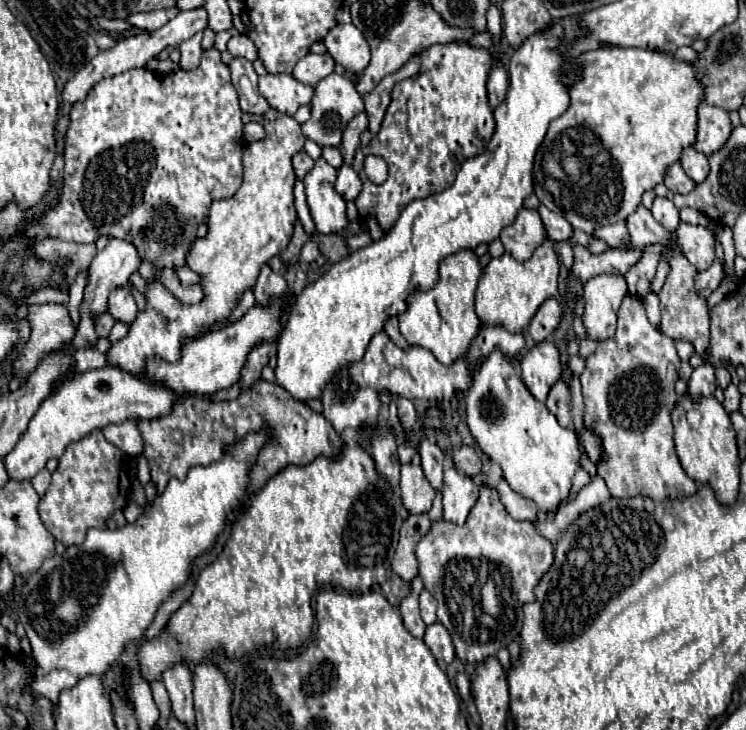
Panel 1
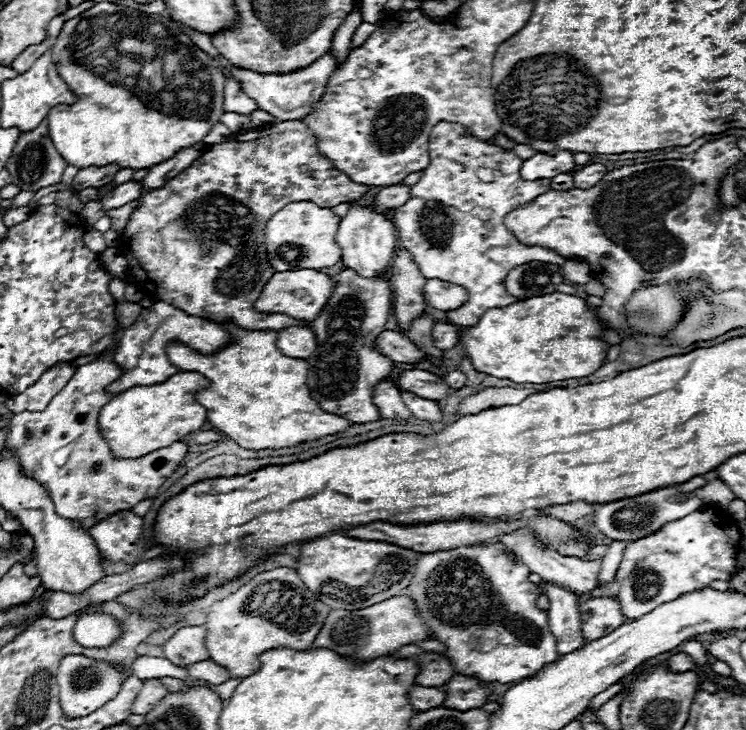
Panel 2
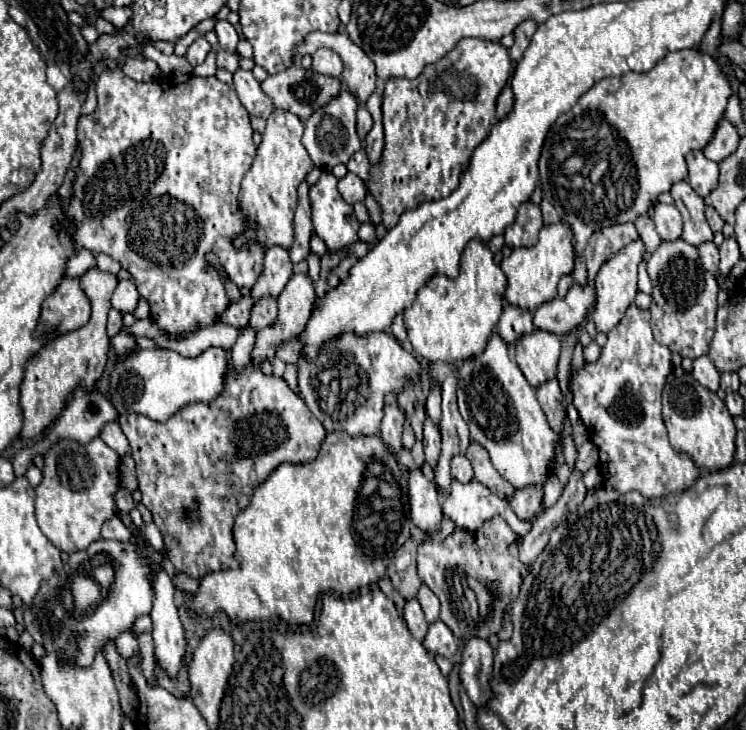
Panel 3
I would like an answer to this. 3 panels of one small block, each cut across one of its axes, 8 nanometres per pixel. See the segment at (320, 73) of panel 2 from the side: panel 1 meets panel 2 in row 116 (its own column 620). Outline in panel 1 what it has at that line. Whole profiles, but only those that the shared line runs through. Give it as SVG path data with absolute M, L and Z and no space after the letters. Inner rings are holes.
M600 274L584 284L582 324L590 340L608 340L616 330L616 314L626 296L626 280L620 274Z

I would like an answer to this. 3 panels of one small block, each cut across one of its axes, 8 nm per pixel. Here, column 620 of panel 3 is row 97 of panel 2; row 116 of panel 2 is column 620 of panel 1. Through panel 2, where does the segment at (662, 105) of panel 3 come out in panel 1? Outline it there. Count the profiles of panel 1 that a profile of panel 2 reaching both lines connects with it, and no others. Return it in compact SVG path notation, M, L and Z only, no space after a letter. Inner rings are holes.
M616 46L616 48L588 50L572 60L568 60L566 64L578 64L580 78L570 86L568 110L550 122L548 132L536 152L534 174L532 174L534 176L534 194L548 210L560 212L574 228L580 228L586 234L592 234L594 228L598 228L598 226L616 224L618 220L626 220L628 214L632 214L638 208L640 196L664 180L664 168L668 168L668 164L674 164L680 158L680 152L694 144L694 140L696 140L696 108L704 100L704 88L700 84L700 78L702 78L700 72L696 72L688 62L678 60L674 56L654 52L654 50L644 50L644 48L618 48Z

